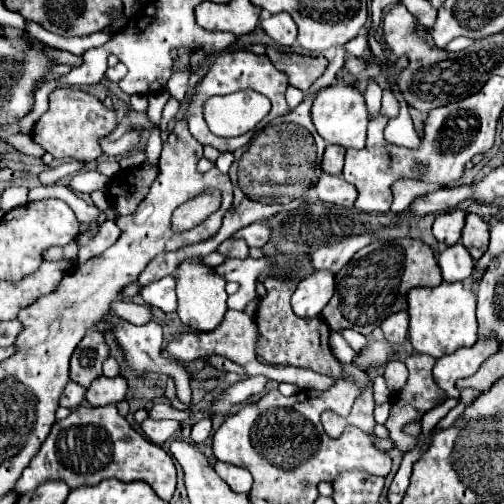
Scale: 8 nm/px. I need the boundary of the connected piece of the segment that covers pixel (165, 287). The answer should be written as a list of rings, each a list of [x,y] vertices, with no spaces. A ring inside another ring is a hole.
[[[165,276],[139,292],[143,300],[151,306],[161,308],[165,314],[177,310],[177,296],[175,296],[175,276]]]

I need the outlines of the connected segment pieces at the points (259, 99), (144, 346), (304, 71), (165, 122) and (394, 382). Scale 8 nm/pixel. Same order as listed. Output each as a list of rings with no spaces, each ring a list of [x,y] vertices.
[[[248,88],[229,96],[209,98],[209,102],[205,102],[203,114],[213,134],[241,136],[255,128],[270,109],[270,100]]]
[[[119,322],[115,328],[113,328],[113,334],[119,342],[119,346],[123,348],[125,356],[127,356],[127,362],[133,370],[137,370],[139,374],[143,372],[159,372],[159,374],[167,374],[175,380],[175,386],[177,386],[177,398],[183,402],[183,404],[189,404],[191,402],[191,388],[189,388],[189,382],[191,382],[191,372],[175,362],[175,360],[169,360],[165,356],[161,356],[161,326],[155,324],[155,322],[149,322],[149,324],[143,324],[143,326],[135,326],[135,324],[127,324],[127,322]]]
[[[265,46],[265,54],[279,72],[287,74],[289,84],[303,90],[305,94],[327,68],[327,60],[321,54],[287,54],[271,46]]]
[[[170,97],[166,103],[161,116],[160,129],[162,132],[165,132],[169,128],[169,123],[173,120],[179,110],[179,102],[174,98]]]
[[[399,358],[389,360],[389,362],[385,364],[383,376],[385,376],[385,380],[387,380],[387,386],[389,386],[393,392],[401,390],[401,386],[405,386],[405,382],[407,382],[407,366],[405,366],[405,362],[401,362]]]

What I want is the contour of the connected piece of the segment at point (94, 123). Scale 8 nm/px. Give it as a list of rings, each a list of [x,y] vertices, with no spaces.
[[[59,86],[49,94],[49,110],[33,126],[33,140],[39,142],[53,158],[71,156],[81,162],[89,162],[101,156],[99,138],[111,134],[117,128],[115,110],[107,108],[99,98],[77,88]]]

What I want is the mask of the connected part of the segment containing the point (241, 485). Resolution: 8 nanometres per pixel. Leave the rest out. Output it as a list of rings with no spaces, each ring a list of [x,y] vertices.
[[[217,462],[215,464],[215,472],[219,474],[219,478],[233,490],[233,492],[249,492],[251,490],[251,474],[235,464],[227,464],[227,462]]]

